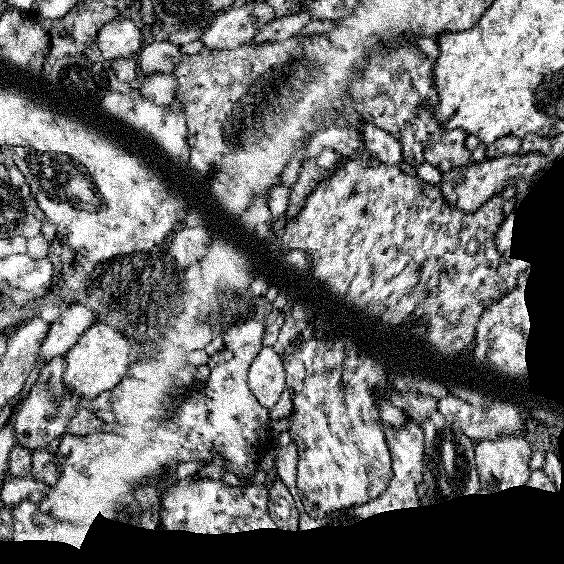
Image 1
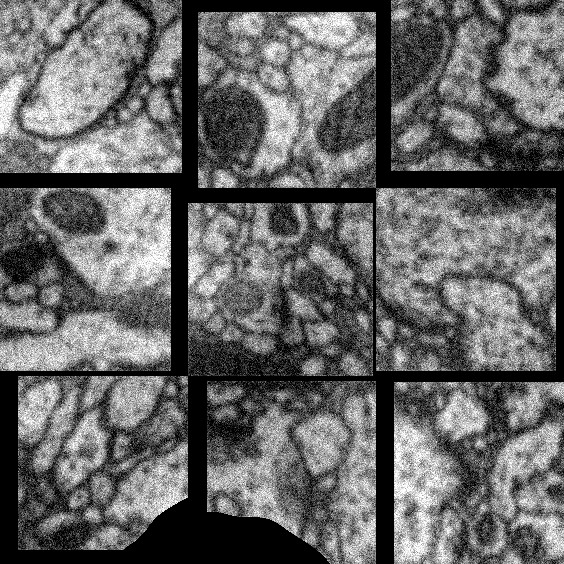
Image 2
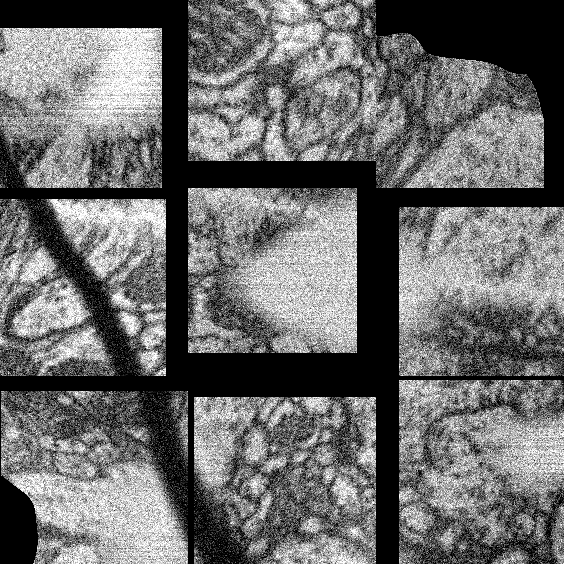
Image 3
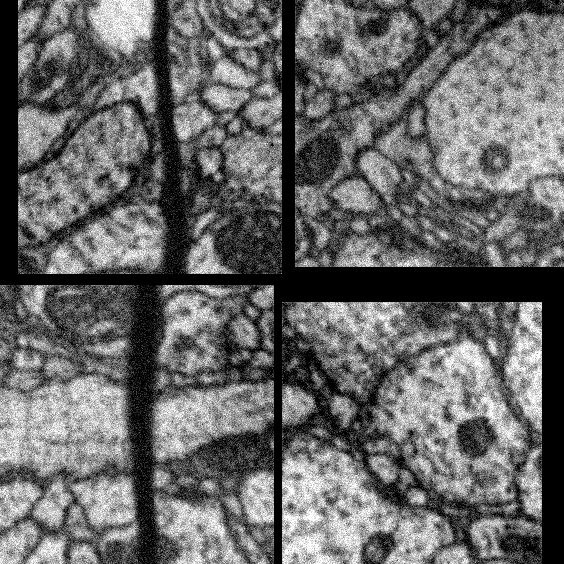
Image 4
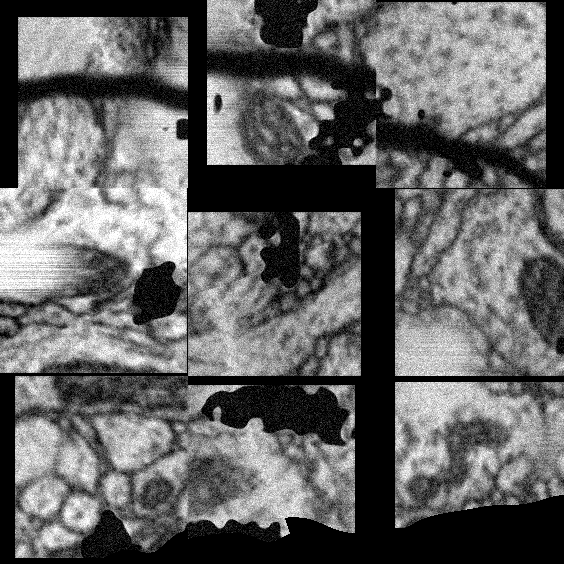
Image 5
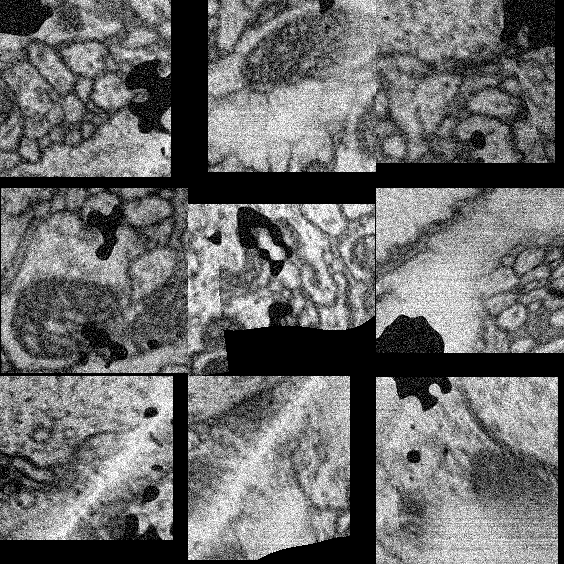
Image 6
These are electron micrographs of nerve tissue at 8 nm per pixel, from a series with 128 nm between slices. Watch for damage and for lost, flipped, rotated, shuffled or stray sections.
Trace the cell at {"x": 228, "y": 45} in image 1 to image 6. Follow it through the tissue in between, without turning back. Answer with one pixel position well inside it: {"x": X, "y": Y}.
{"x": 530, "y": 259}

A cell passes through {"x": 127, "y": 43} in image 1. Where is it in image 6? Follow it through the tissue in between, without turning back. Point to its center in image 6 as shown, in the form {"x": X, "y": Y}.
{"x": 498, "y": 281}

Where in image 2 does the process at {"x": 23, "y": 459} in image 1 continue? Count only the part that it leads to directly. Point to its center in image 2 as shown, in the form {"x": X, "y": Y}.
{"x": 80, "y": 499}

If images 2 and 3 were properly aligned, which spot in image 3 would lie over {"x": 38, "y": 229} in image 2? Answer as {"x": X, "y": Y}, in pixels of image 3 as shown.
{"x": 80, "y": 396}

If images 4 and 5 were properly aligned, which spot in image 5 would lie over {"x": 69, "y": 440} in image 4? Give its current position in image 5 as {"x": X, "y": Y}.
{"x": 62, "y": 366}

